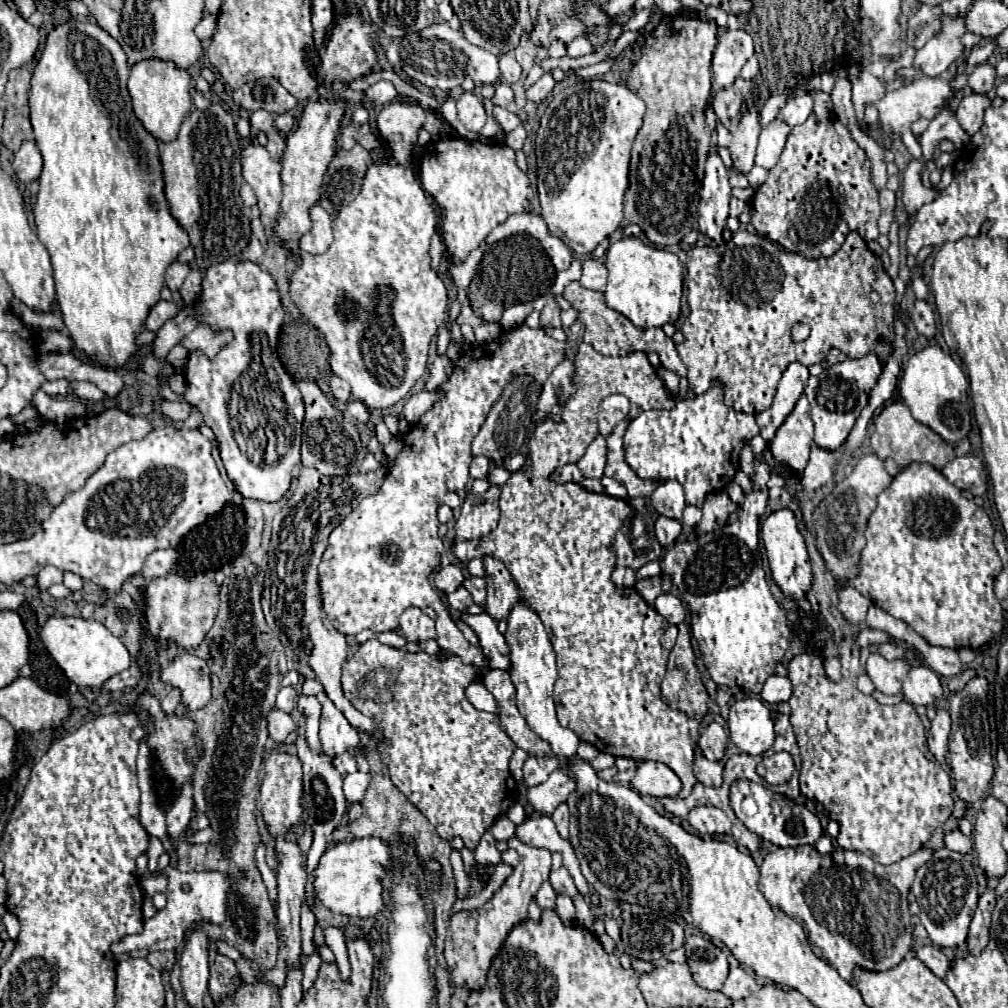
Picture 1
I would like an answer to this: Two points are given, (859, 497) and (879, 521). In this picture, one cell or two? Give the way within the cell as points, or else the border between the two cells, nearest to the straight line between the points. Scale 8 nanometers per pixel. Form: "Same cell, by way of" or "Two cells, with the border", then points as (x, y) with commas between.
Two cells, with the border (860, 556), (860, 550), (863, 550), (863, 547), (866, 545), (864, 532), (868, 518), (877, 506), (878, 496), (891, 484), (892, 477)

